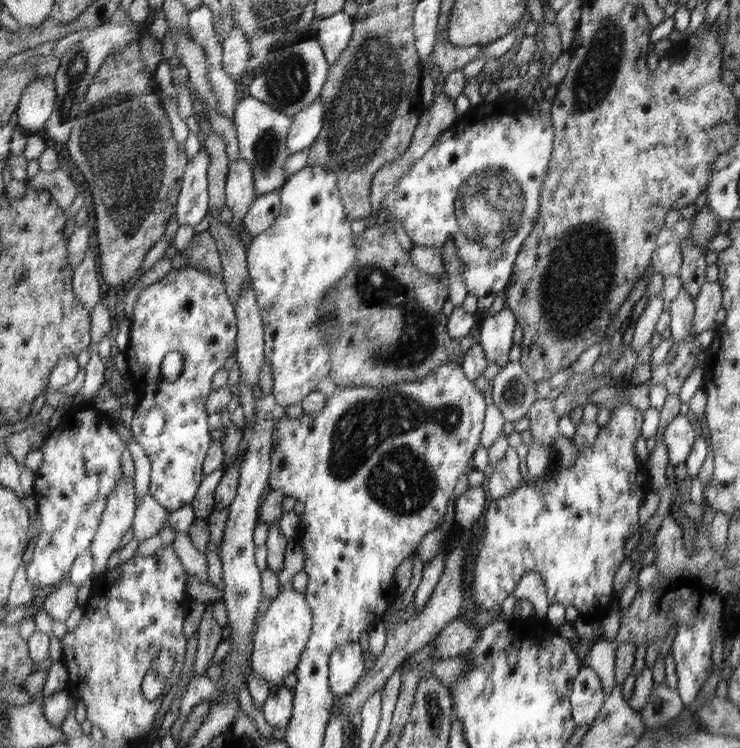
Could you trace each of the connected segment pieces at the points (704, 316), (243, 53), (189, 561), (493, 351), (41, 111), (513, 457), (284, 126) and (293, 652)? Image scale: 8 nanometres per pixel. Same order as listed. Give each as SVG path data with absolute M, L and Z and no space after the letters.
M706 281L700 292L694 298L695 312L692 318L695 334L700 334L704 331L717 329L716 314L722 308L722 285L719 281Z
M234 25L229 36L221 43L223 68L234 79L240 80L250 61L250 40Z
M173 529L175 538L172 542L173 549L177 552L178 558L184 563L184 567L189 571L190 576L195 576L202 583L208 582L208 560L202 551L196 549L188 533Z
M506 306L496 314L481 316L475 338L482 346L489 364L496 363L503 367L509 363L510 350L515 346L513 333L516 325L514 312Z
M36 77L30 81L24 91L22 91L13 122L22 128L26 135L44 135L45 126L54 110L55 102L55 84L52 77Z
M508 447L502 460L493 466L494 472L488 478L488 496L499 499L508 496L522 482L520 474L520 457L516 448Z
M249 95L240 99L235 105L234 116L237 141L239 144L240 158L246 160L252 166L254 175L254 188L259 195L280 191L286 182L284 164L286 158L292 155L286 146L286 137L289 136L290 125L293 124L293 117L282 114L280 110L274 110L269 103Z
M293 588L280 590L276 599L270 601L266 613L256 627L250 658L252 673L265 678L270 688L284 685L284 677L295 673L298 668L298 661L306 650L312 628L313 609L309 606L305 593Z

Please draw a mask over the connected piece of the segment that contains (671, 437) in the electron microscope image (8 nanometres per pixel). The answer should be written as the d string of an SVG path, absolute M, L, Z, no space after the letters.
M676 415L670 424L666 425L663 437L671 464L676 467L688 460L692 444L696 444L696 430L686 416Z

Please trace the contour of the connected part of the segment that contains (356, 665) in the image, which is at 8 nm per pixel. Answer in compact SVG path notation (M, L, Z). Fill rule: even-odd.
M360 642L344 643L330 654L329 683L335 696L352 692L365 675L366 662Z

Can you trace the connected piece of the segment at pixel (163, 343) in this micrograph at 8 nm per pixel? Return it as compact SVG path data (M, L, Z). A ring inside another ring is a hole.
M183 264L180 270L170 270L162 280L150 284L138 294L130 326L130 344L124 352L128 382L138 395L131 422L133 438L142 446L151 462L149 493L172 512L184 504L191 504L202 482L202 462L210 446L206 399L212 392L212 378L218 369L224 367L228 356L234 354L236 337L236 316L234 302L230 301L223 280ZM170 351L179 351L183 356L183 367L174 382L168 382L161 374L160 366Z

